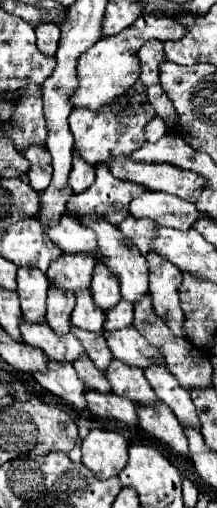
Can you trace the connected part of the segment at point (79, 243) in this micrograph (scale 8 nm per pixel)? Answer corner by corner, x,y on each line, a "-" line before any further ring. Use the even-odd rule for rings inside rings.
67,212
63,214
63,218
59,218
59,222
55,226
51,226
49,238
57,246
61,246
61,250
67,254
85,252
85,254
93,254
97,262
103,262
97,256
95,232
91,228
83,226
81,222
75,222
75,218
67,218

